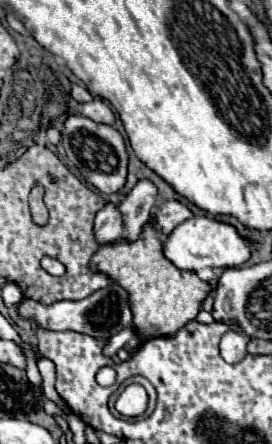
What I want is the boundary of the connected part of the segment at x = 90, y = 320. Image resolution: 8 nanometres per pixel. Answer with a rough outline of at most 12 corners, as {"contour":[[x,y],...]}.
{"contour":[[117,284],[49,306],[25,298],[17,314],[45,330],[107,340],[133,320]]}

